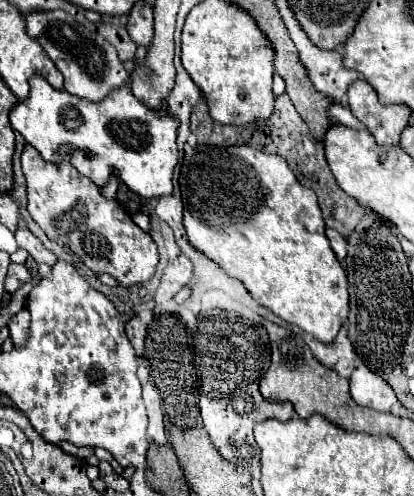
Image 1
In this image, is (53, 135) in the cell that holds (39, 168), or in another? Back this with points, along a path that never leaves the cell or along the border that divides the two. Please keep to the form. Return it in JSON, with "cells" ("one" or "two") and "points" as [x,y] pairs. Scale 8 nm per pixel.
{"cells":"two","points":[[25,143],[32,144],[40,152],[42,158],[48,160],[48,162],[59,162],[63,155]]}

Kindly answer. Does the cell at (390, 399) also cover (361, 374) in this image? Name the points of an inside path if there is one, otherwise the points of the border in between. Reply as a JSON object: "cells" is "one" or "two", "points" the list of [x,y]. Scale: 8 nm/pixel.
{"cells":"one","points":[[390,397]]}

